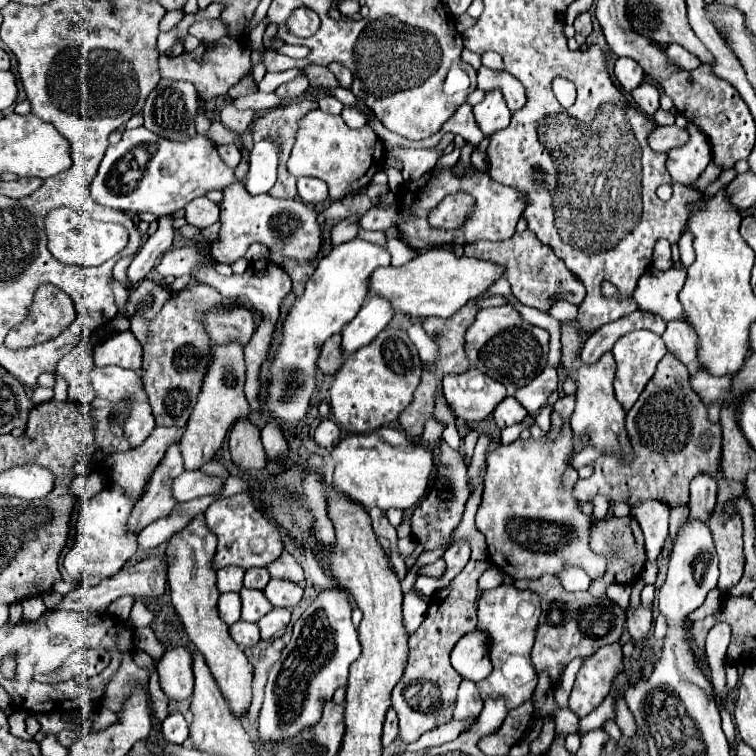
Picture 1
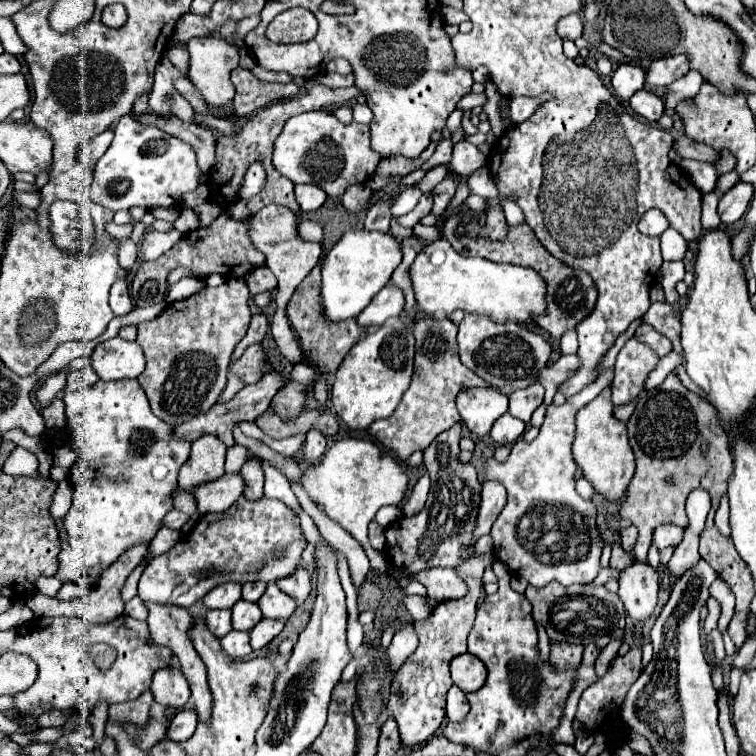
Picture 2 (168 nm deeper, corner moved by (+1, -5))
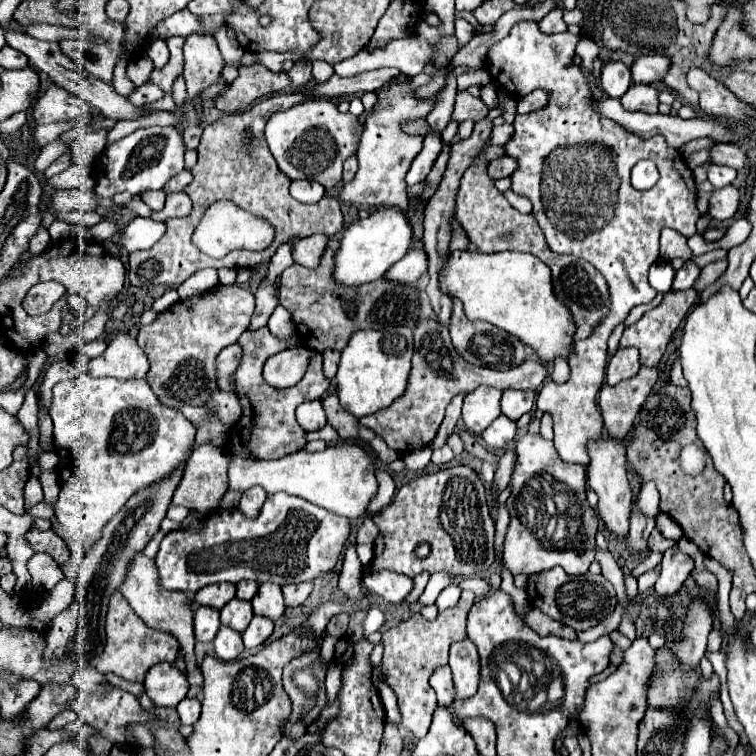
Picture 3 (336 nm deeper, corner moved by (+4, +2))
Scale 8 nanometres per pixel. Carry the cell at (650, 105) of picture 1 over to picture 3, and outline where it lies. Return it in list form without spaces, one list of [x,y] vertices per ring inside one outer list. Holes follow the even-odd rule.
[[[630,85],[630,89],[620,99],[628,111],[658,113],[658,91],[652,85]]]

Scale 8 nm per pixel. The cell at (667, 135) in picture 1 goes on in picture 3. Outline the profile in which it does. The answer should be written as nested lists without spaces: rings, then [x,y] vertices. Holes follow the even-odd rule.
[[[718,143],[710,149],[710,161],[718,163],[718,165],[728,165],[734,169],[742,169],[746,155],[740,147],[732,145],[732,143]]]

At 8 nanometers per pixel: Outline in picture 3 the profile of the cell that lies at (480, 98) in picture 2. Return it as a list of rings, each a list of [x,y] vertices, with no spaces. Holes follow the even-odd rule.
[[[488,83],[486,87],[480,89],[480,99],[492,109],[498,101],[496,101],[496,85],[494,83]]]

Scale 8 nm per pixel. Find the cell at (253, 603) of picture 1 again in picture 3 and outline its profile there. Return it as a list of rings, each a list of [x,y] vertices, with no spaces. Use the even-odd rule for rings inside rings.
[[[234,597],[230,603],[226,603],[226,607],[222,607],[222,611],[220,611],[222,625],[232,627],[236,631],[244,631],[252,617],[254,617],[254,611],[252,611],[250,601],[238,601],[238,597]]]

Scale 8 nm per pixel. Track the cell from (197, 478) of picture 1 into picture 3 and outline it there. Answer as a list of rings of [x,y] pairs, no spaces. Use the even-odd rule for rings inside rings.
[[[342,443],[334,447],[326,447],[316,453],[290,453],[276,461],[252,461],[242,457],[230,457],[228,467],[228,489],[244,491],[254,485],[266,489],[266,493],[286,491],[290,495],[302,497],[318,507],[324,507],[336,515],[342,515],[350,521],[360,519],[366,511],[374,493],[378,493],[376,469],[372,455],[358,443]]]

